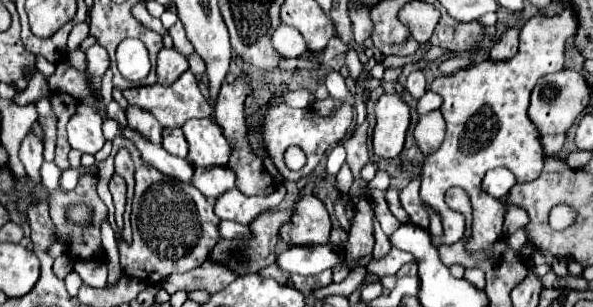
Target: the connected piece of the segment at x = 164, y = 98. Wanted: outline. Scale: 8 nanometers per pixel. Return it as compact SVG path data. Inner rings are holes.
M186 71L184 75L180 75L180 79L176 83L172 83L170 87L164 85L152 85L152 87L132 87L132 89L124 89L122 95L128 99L130 105L136 105L148 113L152 113L158 123L162 127L174 129L174 127L182 127L188 119L202 119L202 117L210 117L212 115L212 105L208 103L208 99L200 93L198 89L198 81L192 75L192 71Z

